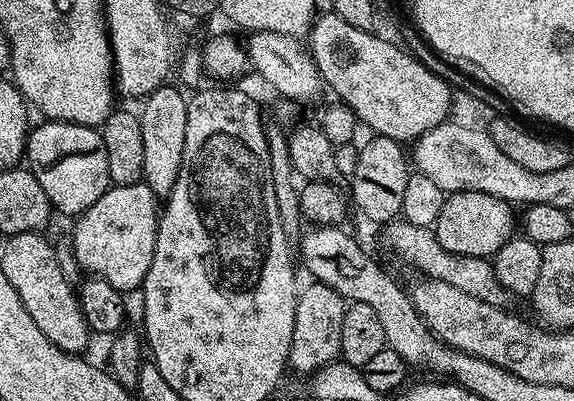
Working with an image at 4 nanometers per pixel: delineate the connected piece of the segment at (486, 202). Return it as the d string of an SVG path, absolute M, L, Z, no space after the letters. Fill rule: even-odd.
M457 190L447 194L433 229L445 252L490 259L516 233L517 214L515 218L511 210L514 210L512 203L489 196L489 192Z

